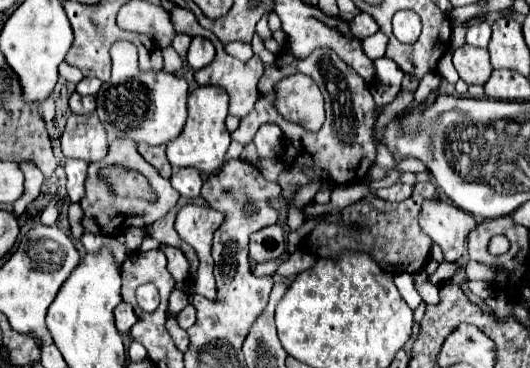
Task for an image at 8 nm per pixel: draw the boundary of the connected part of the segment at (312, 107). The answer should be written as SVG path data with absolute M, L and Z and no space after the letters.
M293 74L277 84L275 106L285 120L299 124L307 132L317 132L325 120L321 90L305 74Z

